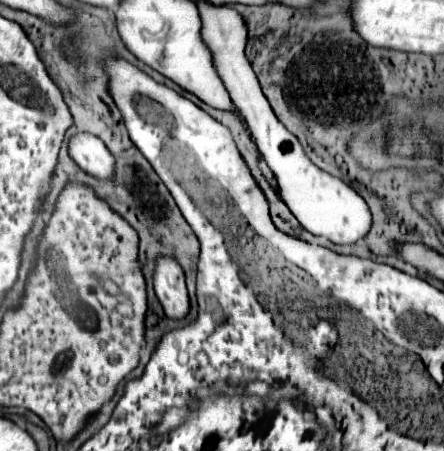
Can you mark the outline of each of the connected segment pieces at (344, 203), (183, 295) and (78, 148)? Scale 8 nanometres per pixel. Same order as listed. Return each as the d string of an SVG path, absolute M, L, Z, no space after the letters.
M198 2L198 8L204 22L204 42L208 42L208 48L212 50L212 54L216 54L216 68L220 70L220 76L224 78L224 84L228 86L228 92L232 94L236 106L240 106L240 112L250 124L252 134L256 134L256 144L264 154L264 160L280 182L284 204L314 236L324 236L332 244L356 244L364 240L372 226L368 204L354 188L344 184L340 178L316 168L306 158L300 142L288 130L284 130L284 126L280 126L260 90L260 84L256 82L256 74L252 74L252 66L248 66L248 60L244 58L246 30L240 14L226 6L208 6L208 2Z
M158 256L154 264L154 290L166 316L182 318L188 314L188 292L184 270L172 256Z
M92 134L74 136L70 140L70 156L84 172L96 176L98 180L110 182L114 178L114 156L100 138Z

